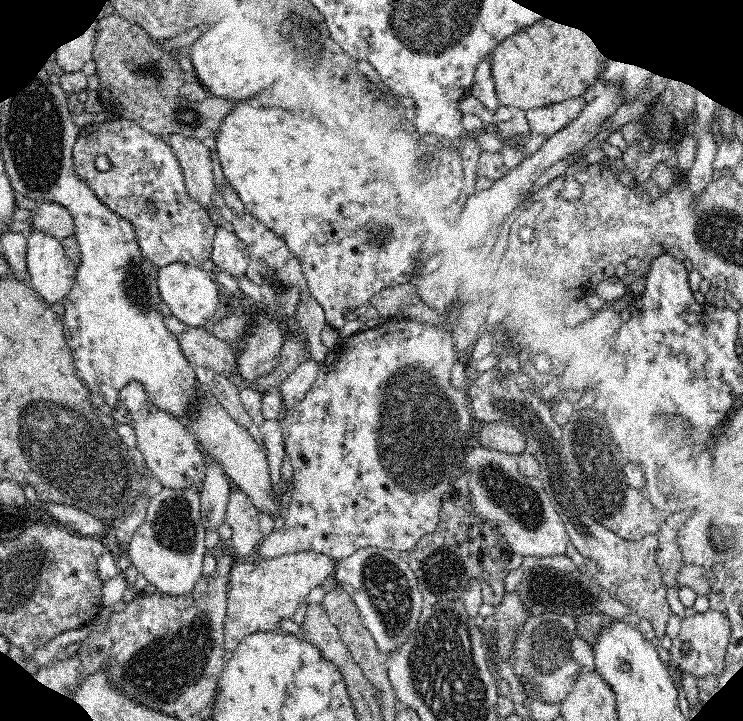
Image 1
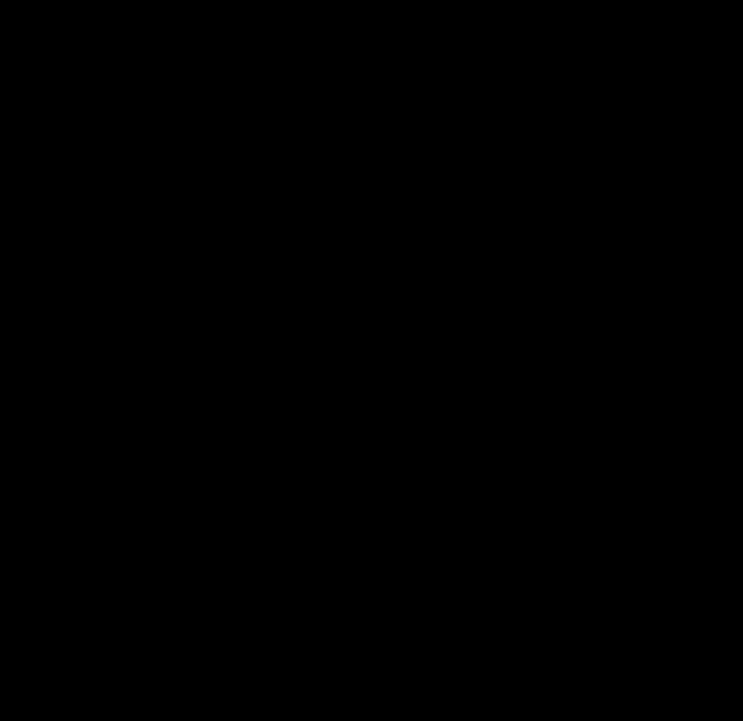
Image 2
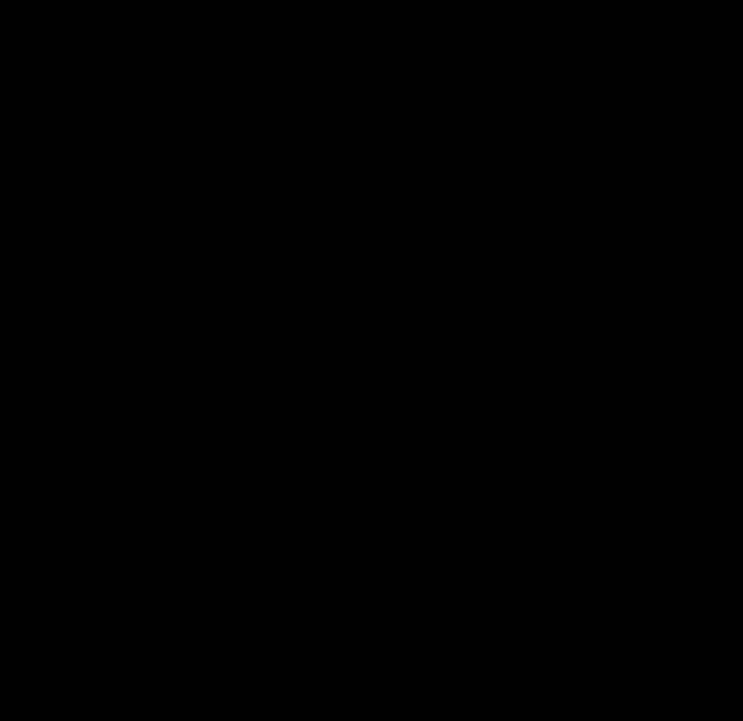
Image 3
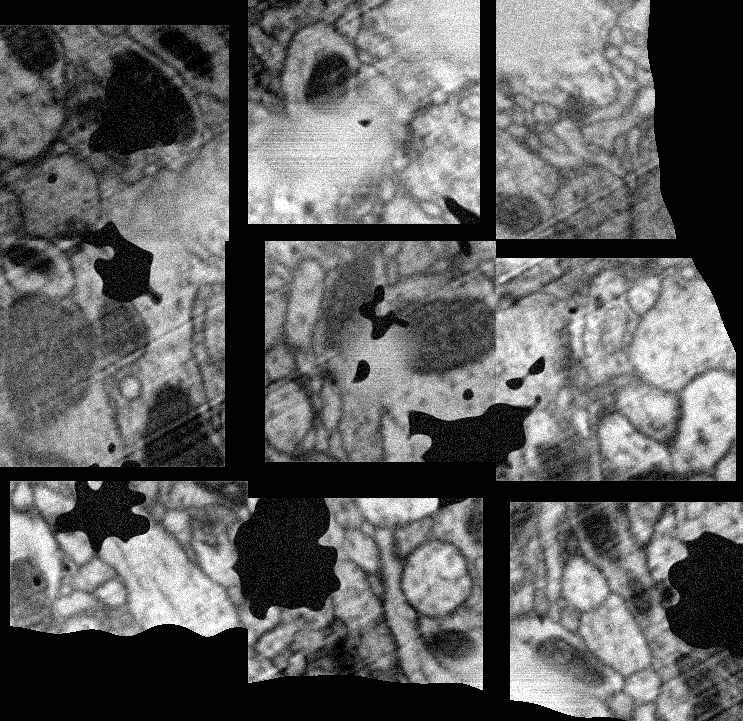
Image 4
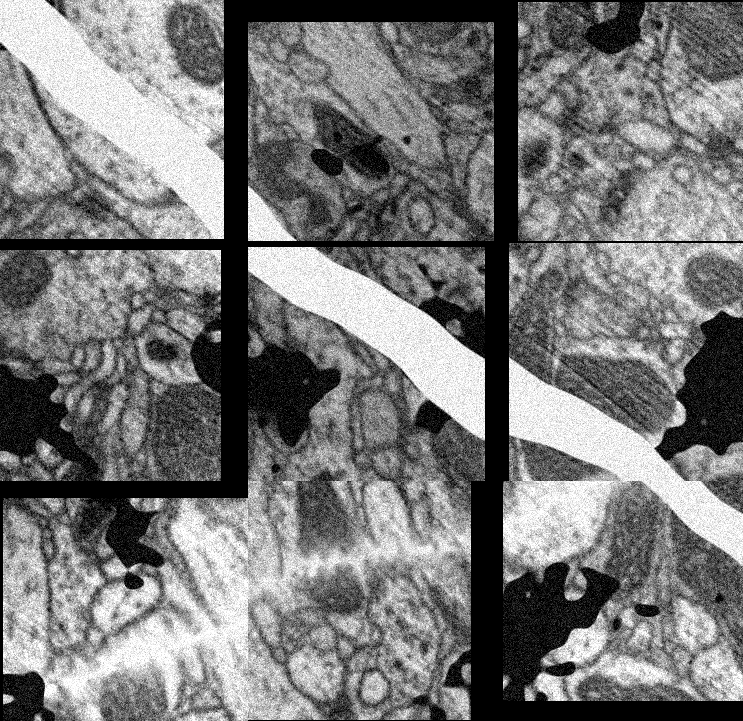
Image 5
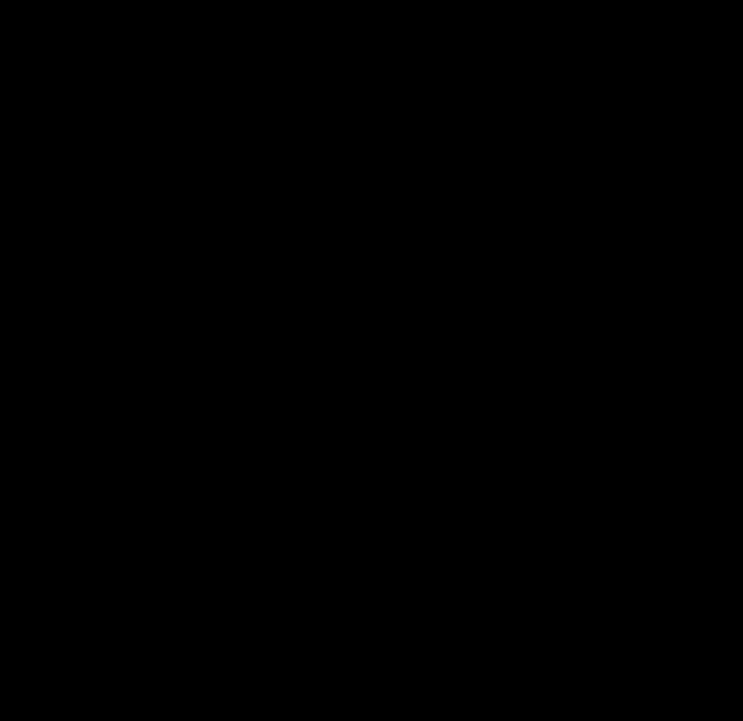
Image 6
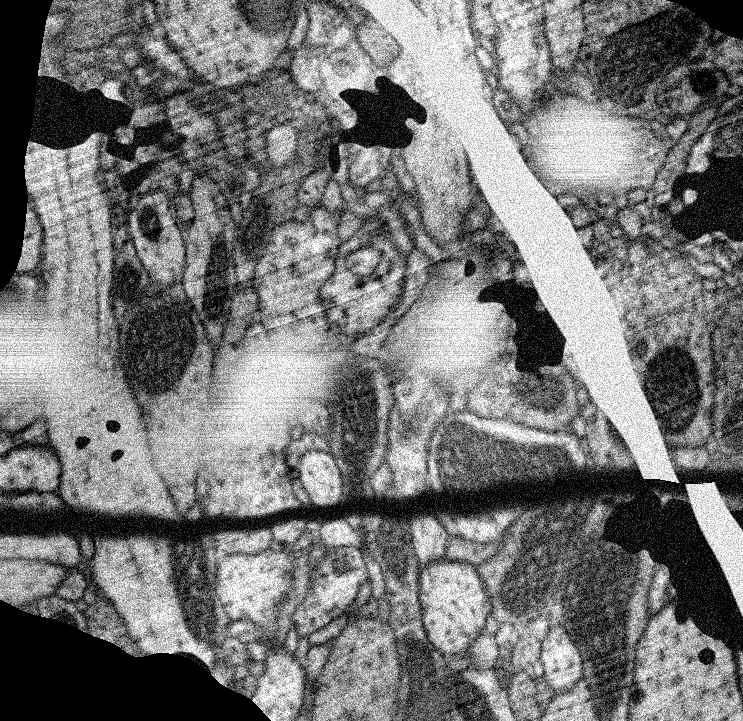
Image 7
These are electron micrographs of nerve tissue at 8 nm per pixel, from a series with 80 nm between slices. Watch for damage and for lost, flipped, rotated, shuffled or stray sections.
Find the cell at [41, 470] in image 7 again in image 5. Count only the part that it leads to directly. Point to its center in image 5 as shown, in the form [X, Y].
[118, 604]

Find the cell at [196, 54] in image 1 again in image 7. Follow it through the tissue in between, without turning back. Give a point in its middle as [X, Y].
[453, 602]

